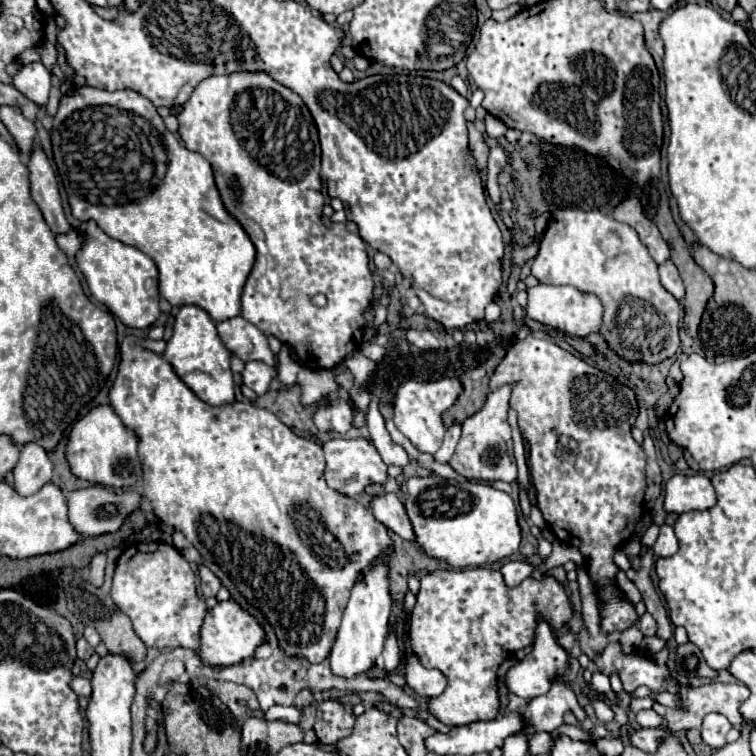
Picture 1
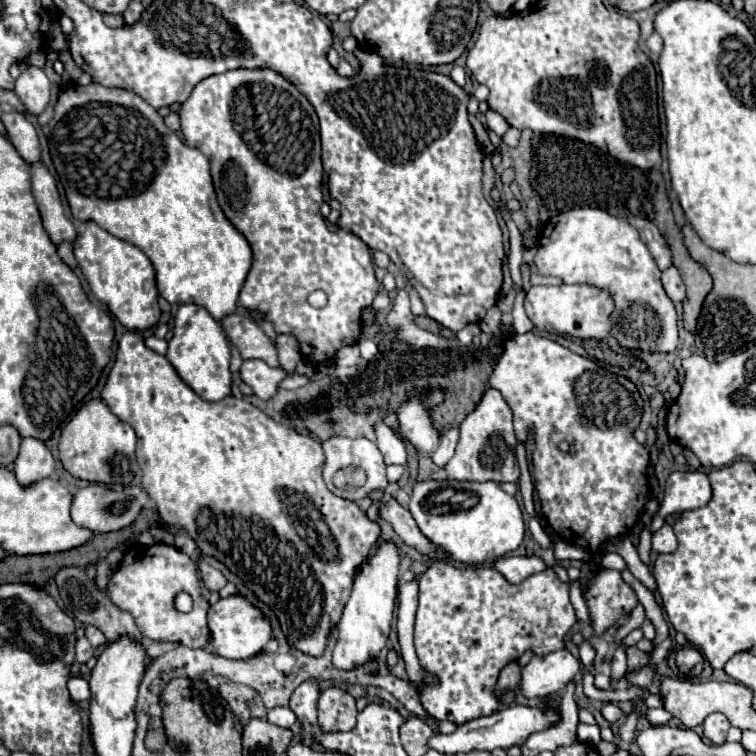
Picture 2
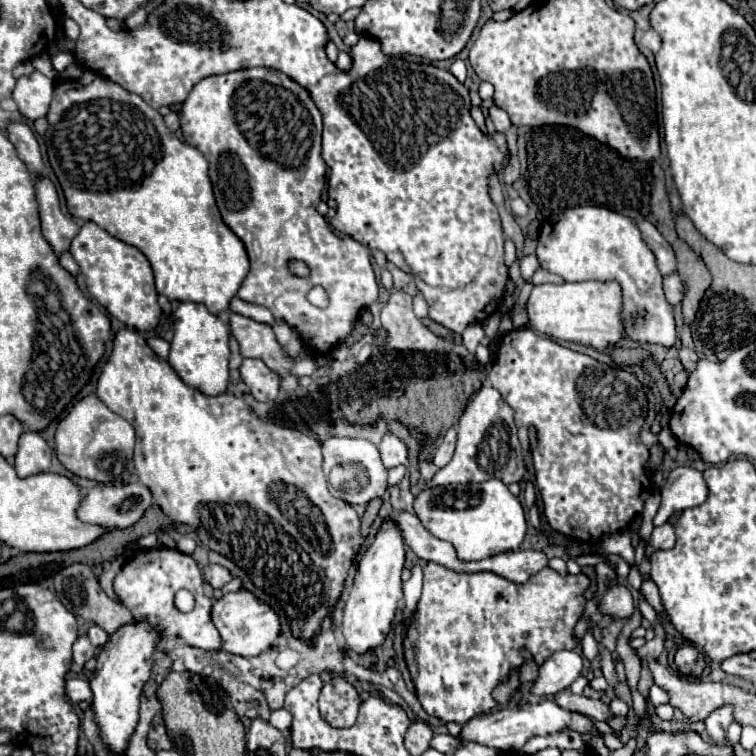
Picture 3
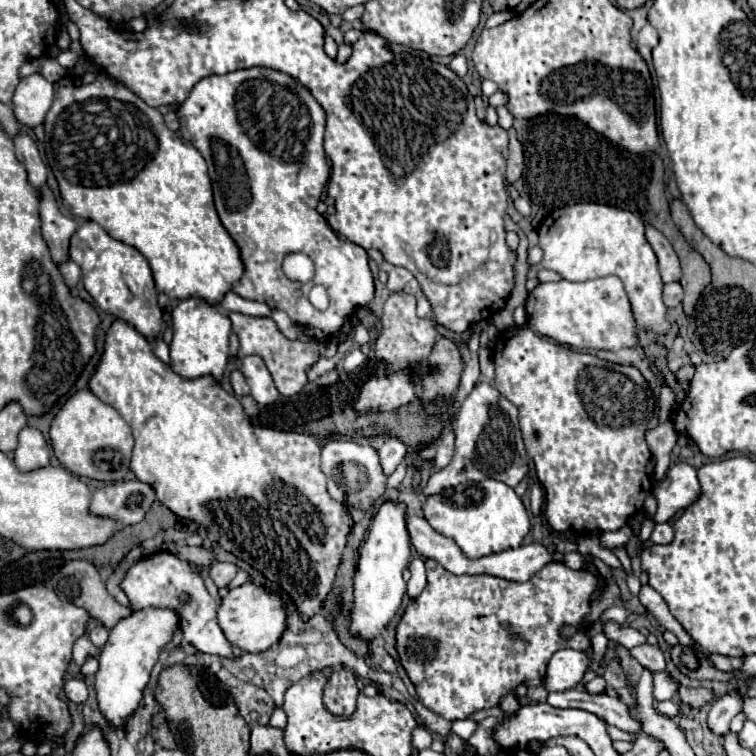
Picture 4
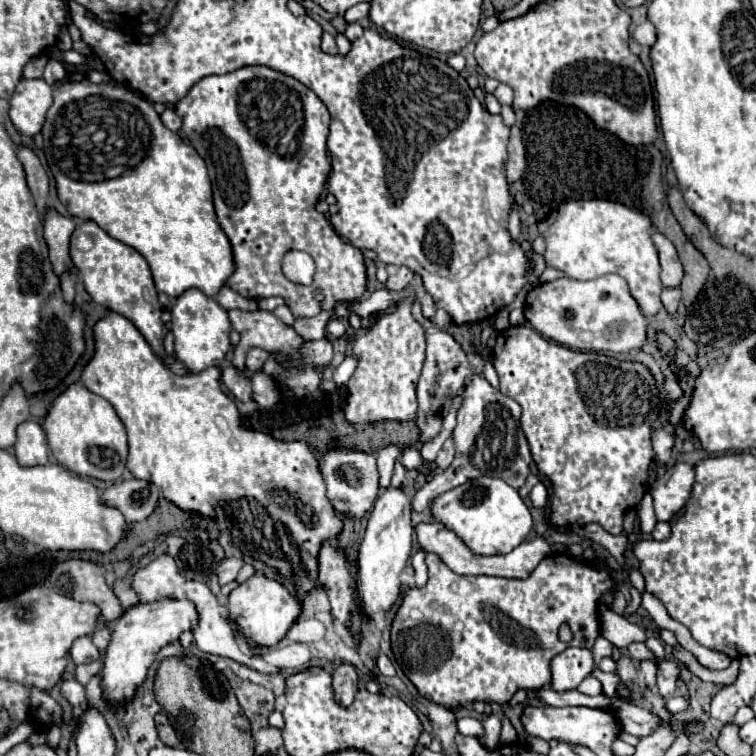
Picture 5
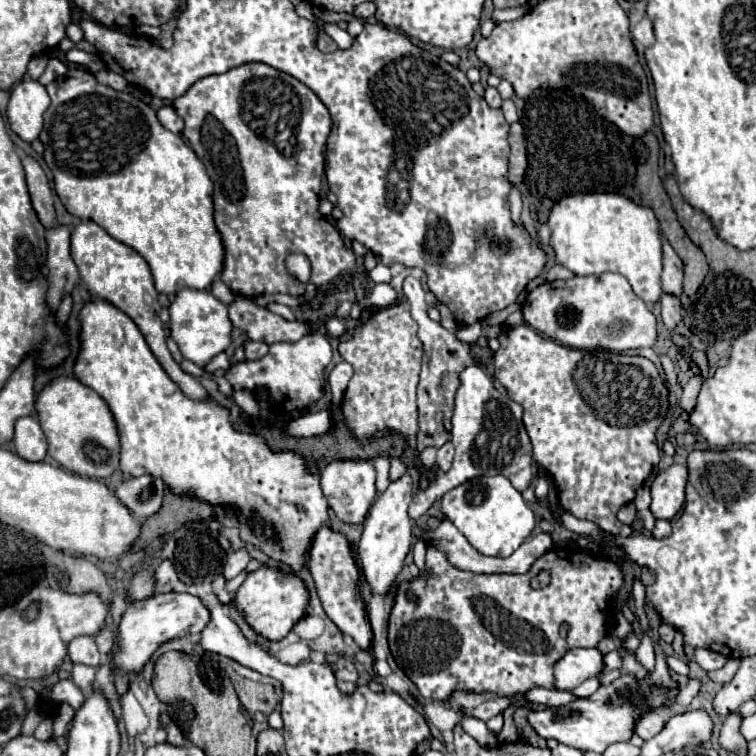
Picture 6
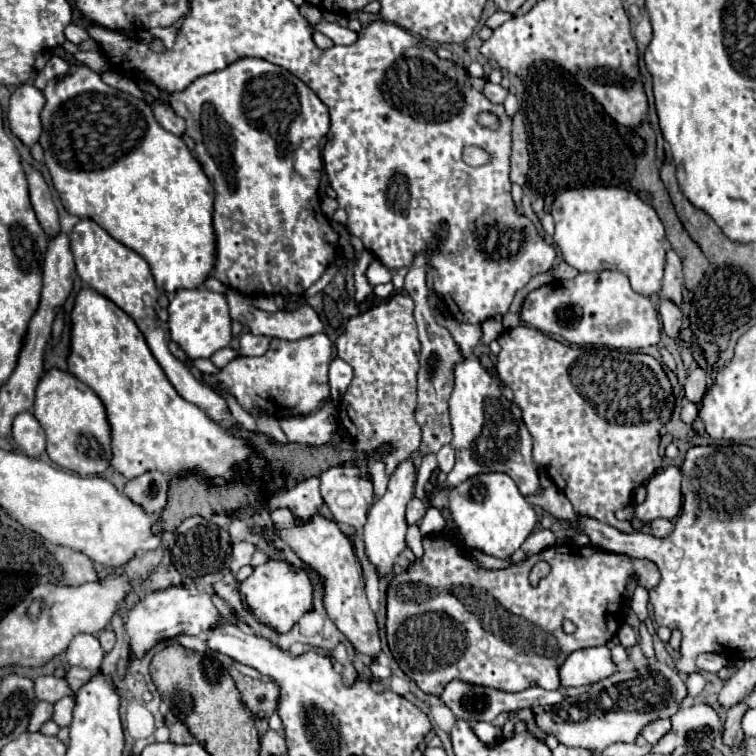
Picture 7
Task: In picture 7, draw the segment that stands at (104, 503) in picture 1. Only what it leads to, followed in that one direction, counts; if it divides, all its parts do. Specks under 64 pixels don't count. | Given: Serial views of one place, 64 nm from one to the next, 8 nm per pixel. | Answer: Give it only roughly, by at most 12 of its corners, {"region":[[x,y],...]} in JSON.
{"region":[[144,472],[124,494],[146,512],[162,512],[168,476]]}

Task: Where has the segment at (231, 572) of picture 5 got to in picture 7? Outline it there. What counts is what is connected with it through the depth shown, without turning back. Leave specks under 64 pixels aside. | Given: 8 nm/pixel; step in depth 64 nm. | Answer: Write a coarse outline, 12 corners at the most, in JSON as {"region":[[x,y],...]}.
{"region":[[238,542],[232,548],[230,570],[250,564],[256,546]]}

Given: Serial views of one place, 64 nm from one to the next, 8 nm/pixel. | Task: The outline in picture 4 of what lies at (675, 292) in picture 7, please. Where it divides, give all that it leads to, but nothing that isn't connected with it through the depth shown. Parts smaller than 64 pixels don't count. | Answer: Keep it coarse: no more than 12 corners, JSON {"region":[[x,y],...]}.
{"region":[[652,226],[646,240],[658,256],[664,284],[682,276],[680,260],[672,244]]}

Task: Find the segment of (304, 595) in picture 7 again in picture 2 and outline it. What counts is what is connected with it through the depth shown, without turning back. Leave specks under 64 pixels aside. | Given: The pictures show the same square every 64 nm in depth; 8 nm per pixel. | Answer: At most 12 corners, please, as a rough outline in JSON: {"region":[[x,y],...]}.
{"region":[[240,594],[208,610],[214,652],[256,656],[272,622]]}

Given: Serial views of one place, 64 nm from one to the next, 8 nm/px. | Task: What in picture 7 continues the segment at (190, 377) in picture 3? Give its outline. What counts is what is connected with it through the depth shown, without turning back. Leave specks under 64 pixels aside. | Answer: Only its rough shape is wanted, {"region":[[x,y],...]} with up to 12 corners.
{"region":[[178,290],[168,306],[172,340],[190,360],[232,340],[222,294]]}

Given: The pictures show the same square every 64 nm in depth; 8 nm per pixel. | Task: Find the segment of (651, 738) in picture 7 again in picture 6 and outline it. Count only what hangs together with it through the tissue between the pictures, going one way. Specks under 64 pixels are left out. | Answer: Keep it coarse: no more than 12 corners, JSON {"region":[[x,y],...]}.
{"region":[[662,712],[644,714],[634,732],[650,740],[664,728],[668,716]]}

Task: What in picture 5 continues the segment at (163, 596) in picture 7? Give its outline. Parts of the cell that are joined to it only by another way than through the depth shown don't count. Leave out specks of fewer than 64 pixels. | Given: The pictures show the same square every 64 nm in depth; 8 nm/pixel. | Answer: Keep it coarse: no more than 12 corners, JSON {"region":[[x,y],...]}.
{"region":[[192,600],[128,608],[106,650],[102,688],[128,702],[158,650],[196,628]]}

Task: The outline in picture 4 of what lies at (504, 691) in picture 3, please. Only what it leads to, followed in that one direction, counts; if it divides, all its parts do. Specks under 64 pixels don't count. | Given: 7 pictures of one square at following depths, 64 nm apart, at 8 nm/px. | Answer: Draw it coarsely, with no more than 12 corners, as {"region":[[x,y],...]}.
{"region":[[514,694],[502,698],[500,708],[504,716],[512,716],[520,710]]}

